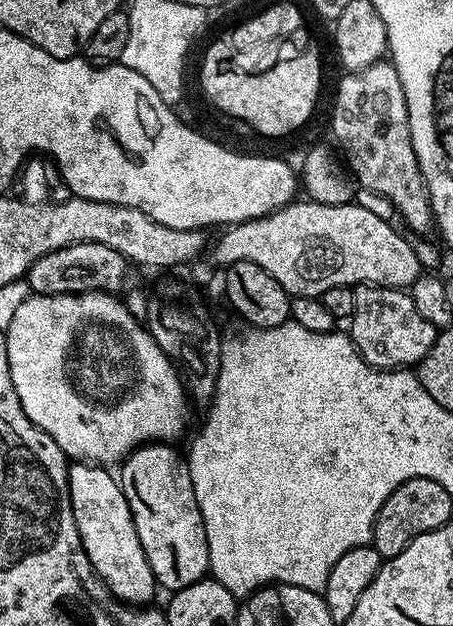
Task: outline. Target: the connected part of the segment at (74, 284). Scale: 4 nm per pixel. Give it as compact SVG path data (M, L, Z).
M76 243L68 247L60 247L48 255L40 255L36 263L25 275L30 285L31 294L39 297L55 297L65 293L112 293L123 292L127 284L126 268L128 262L112 247L104 247L104 243Z

